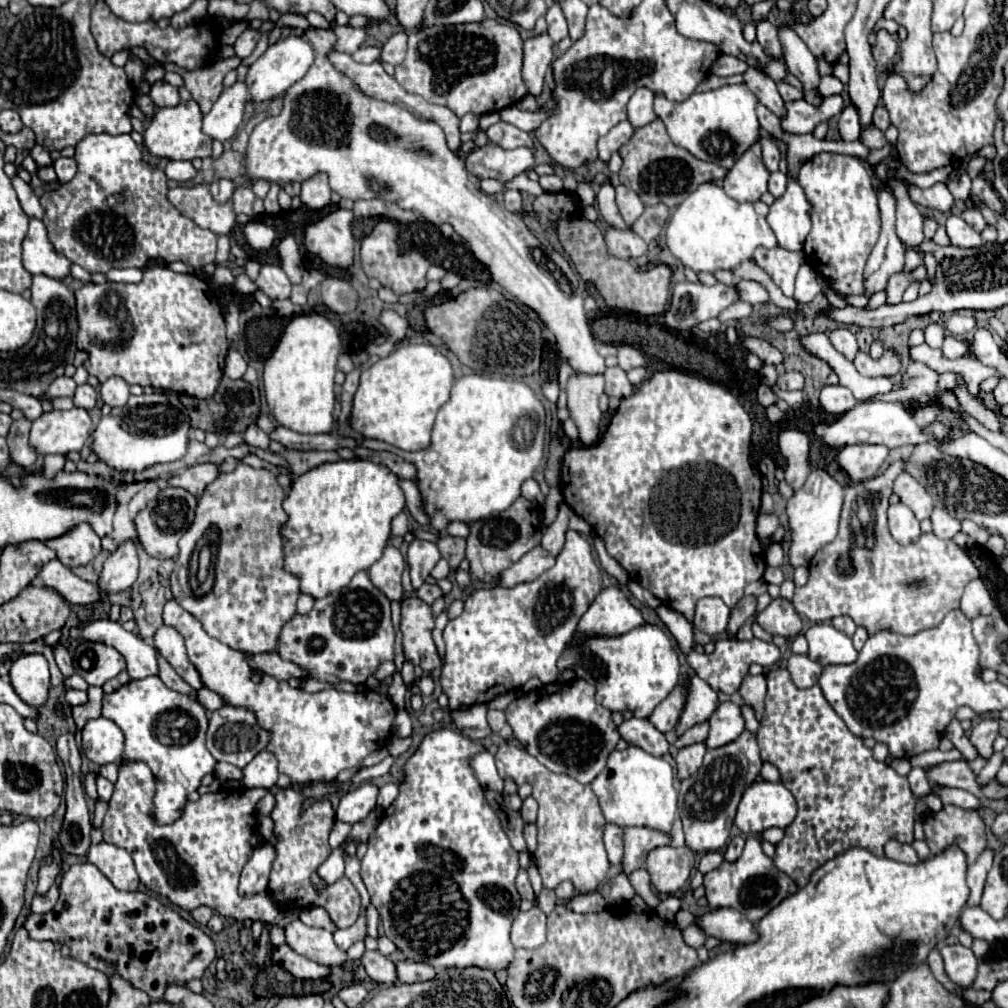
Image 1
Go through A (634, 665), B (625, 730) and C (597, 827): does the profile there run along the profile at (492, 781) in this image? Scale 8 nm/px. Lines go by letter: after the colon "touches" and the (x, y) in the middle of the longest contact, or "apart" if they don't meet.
A: apart
B: apart
C: touches (497, 769)

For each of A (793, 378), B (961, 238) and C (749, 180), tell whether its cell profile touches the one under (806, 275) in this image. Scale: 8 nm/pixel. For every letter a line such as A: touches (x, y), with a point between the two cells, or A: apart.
A: apart
B: apart
C: apart

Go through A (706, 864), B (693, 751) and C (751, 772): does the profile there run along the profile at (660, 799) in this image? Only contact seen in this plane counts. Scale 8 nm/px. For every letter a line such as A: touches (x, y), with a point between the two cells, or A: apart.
A: apart
B: touches (674, 773)
C: touches (677, 797)

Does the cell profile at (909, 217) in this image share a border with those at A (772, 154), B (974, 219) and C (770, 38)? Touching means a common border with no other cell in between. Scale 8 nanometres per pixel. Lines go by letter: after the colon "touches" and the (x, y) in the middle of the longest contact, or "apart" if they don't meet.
A: apart
B: apart
C: apart

